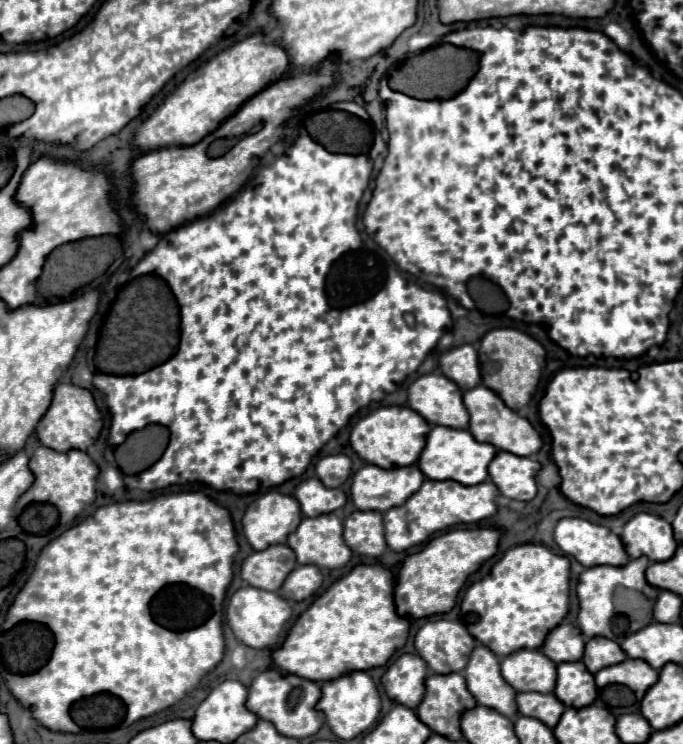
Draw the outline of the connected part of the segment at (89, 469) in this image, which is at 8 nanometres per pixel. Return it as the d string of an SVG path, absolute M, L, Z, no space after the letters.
M40 445L38 449L34 449L34 453L30 457L30 469L36 479L34 479L32 487L16 503L14 517L20 517L22 511L30 503L48 503L48 505L56 507L56 511L58 511L56 513L58 525L68 525L96 497L96 479L98 479L100 471L98 471L98 465L84 451L58 453L54 449Z

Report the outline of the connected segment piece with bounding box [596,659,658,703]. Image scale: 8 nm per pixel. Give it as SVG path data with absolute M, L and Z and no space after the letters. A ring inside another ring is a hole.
M626 659L618 665L610 665L604 671L596 673L598 689L606 689L610 685L624 685L636 695L636 703L642 699L646 689L650 689L658 681L658 671L652 669L642 659Z

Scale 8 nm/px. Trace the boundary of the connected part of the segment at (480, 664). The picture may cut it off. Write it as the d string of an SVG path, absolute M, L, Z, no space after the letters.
M478 645L464 669L468 691L476 697L478 705L496 709L506 717L518 715L516 691L504 681L498 657L484 645Z

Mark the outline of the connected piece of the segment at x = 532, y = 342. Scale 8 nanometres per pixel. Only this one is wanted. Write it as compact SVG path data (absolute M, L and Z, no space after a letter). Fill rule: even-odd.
M504 327L488 331L480 341L478 353L482 367L482 383L494 393L498 393L510 409L518 411L520 407L524 407L538 387L542 367L546 363L546 349L528 333Z

